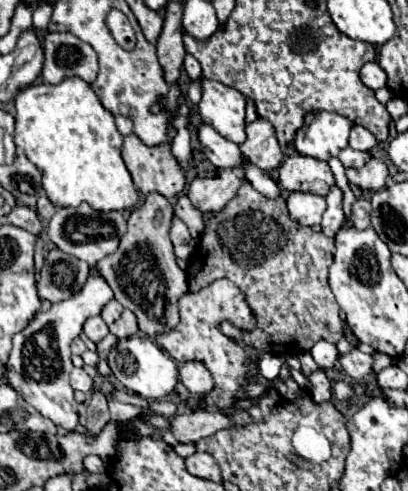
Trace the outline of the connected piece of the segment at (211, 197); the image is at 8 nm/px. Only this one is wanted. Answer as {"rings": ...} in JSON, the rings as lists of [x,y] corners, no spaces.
{"rings":[[[218,170],[214,178],[194,178],[188,186],[188,198],[202,214],[220,212],[234,198],[242,180],[240,170]]]}

